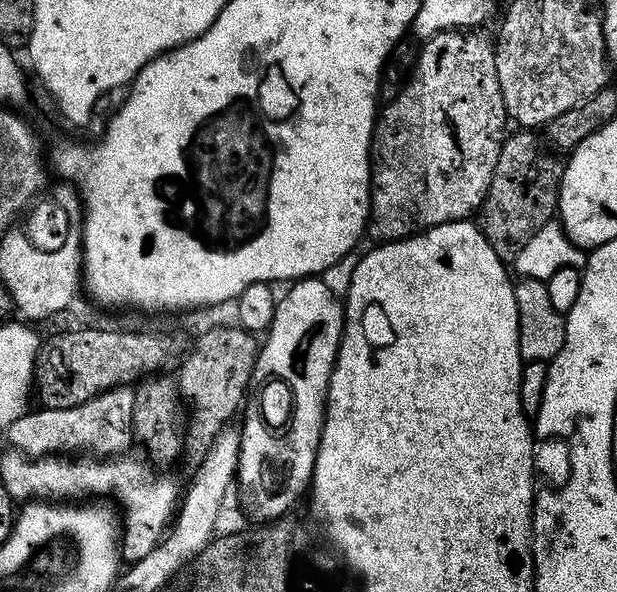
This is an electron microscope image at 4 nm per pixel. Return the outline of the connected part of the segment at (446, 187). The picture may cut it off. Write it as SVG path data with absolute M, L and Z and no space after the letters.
M453 28L450 30L443 30L438 32L433 38L427 39L423 43L424 46L421 50L418 50L418 53L414 58L414 65L411 67L410 73L407 75L406 81L403 83L401 91L398 92L398 96L392 102L383 103L382 109L376 115L376 124L372 127L372 149L370 151L370 165L372 167L372 184L370 187L370 193L368 195L368 224L366 227L367 233L369 235L373 234L376 237L376 240L380 242L395 242L398 238L411 238L414 234L421 234L423 230L429 230L435 226L441 226L447 222L463 222L465 220L471 219L473 215L479 211L480 206L484 203L484 197L486 192L490 188L490 180L494 176L494 168L498 164L498 152L502 148L504 139L506 137L506 129L504 130L504 122L509 121L508 110L504 107L504 101L502 100L502 92L500 91L500 85L498 84L498 72L496 71L496 52L491 41L488 42L483 38L482 35L478 34L480 32L465 32L460 28Z

